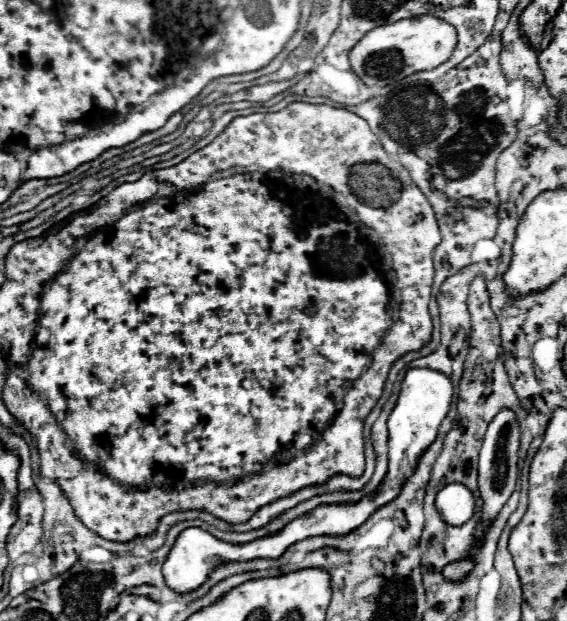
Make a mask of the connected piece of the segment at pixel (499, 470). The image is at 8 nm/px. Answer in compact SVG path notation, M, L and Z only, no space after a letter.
M502 408L492 422L488 424L488 430L484 434L484 444L480 450L480 464L478 464L478 486L480 496L484 500L484 516L482 524L478 528L478 538L482 536L484 528L490 524L490 520L500 512L508 496L514 492L516 478L518 478L518 448L520 448L520 424L516 420L516 412L510 408Z

